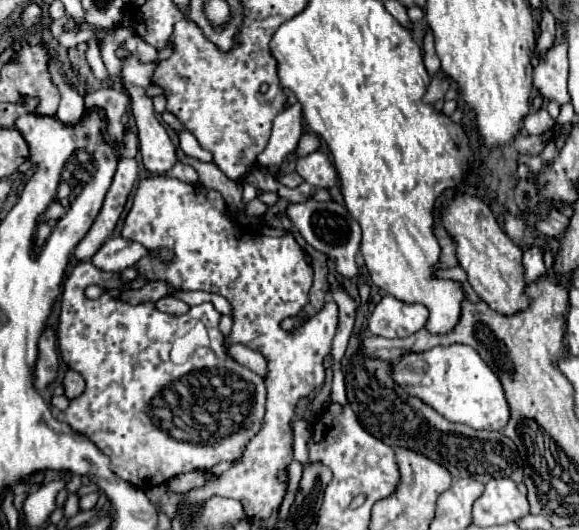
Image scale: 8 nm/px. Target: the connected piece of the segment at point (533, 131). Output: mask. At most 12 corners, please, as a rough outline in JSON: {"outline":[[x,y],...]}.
{"outline":[[545,107],[525,117],[529,135],[541,135],[555,127]]}

